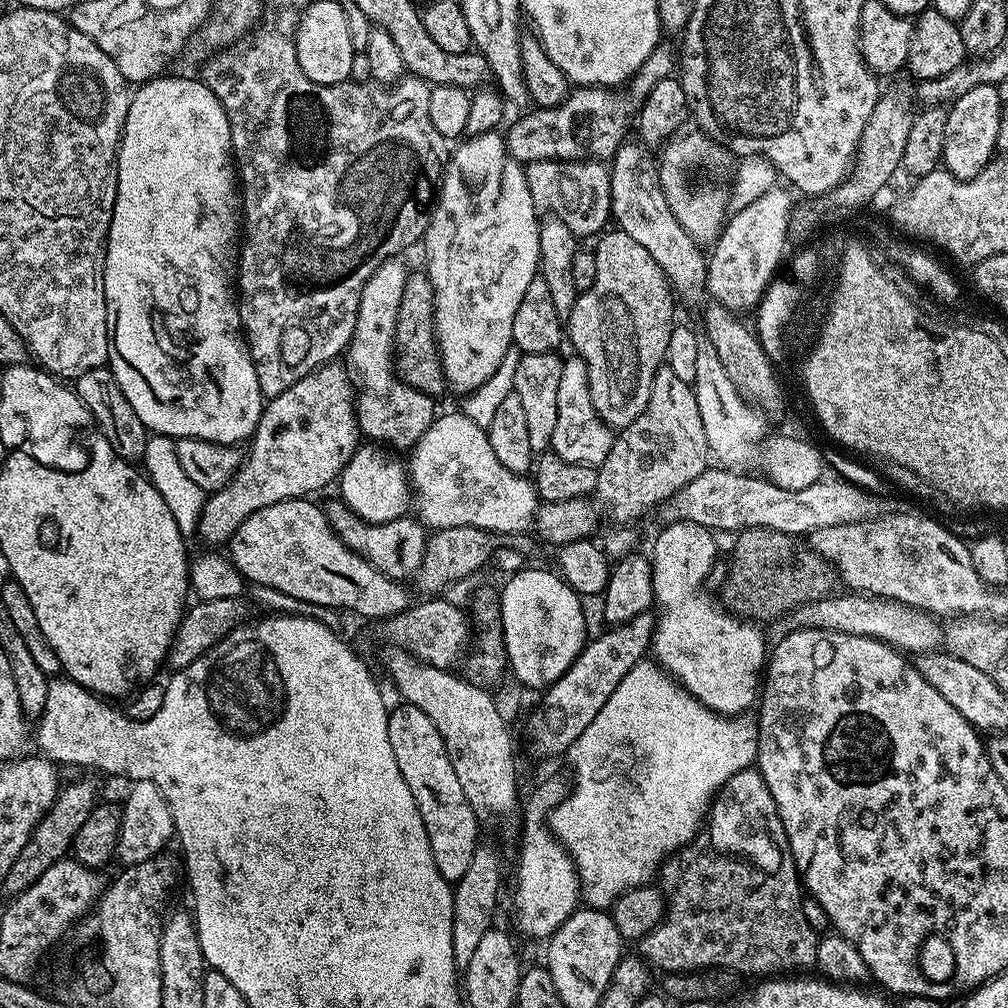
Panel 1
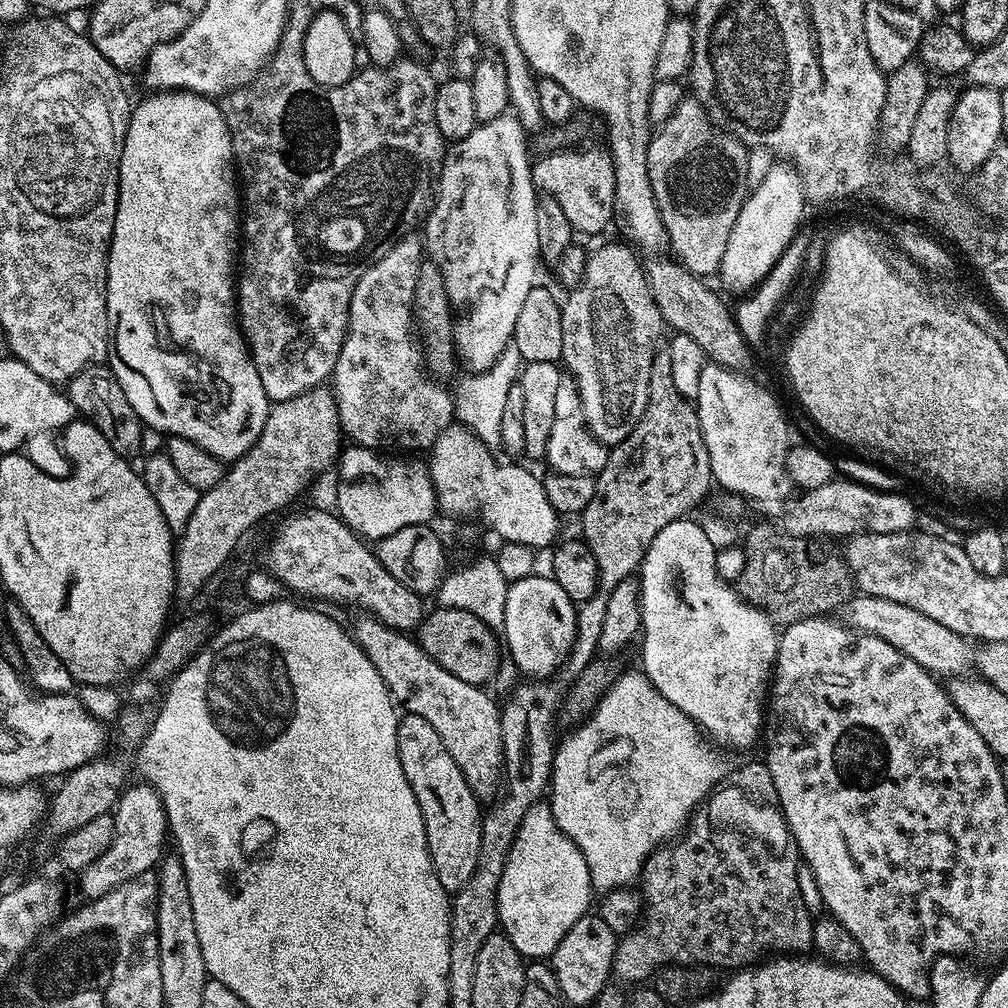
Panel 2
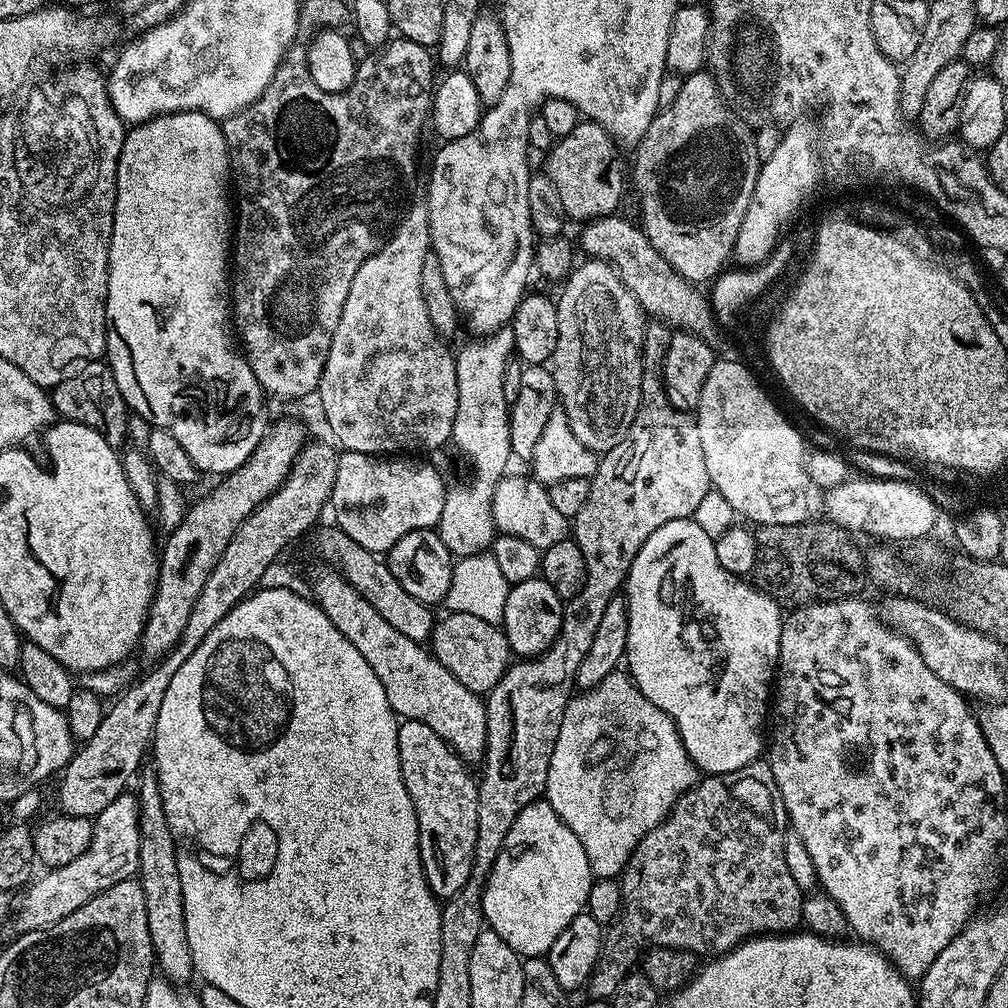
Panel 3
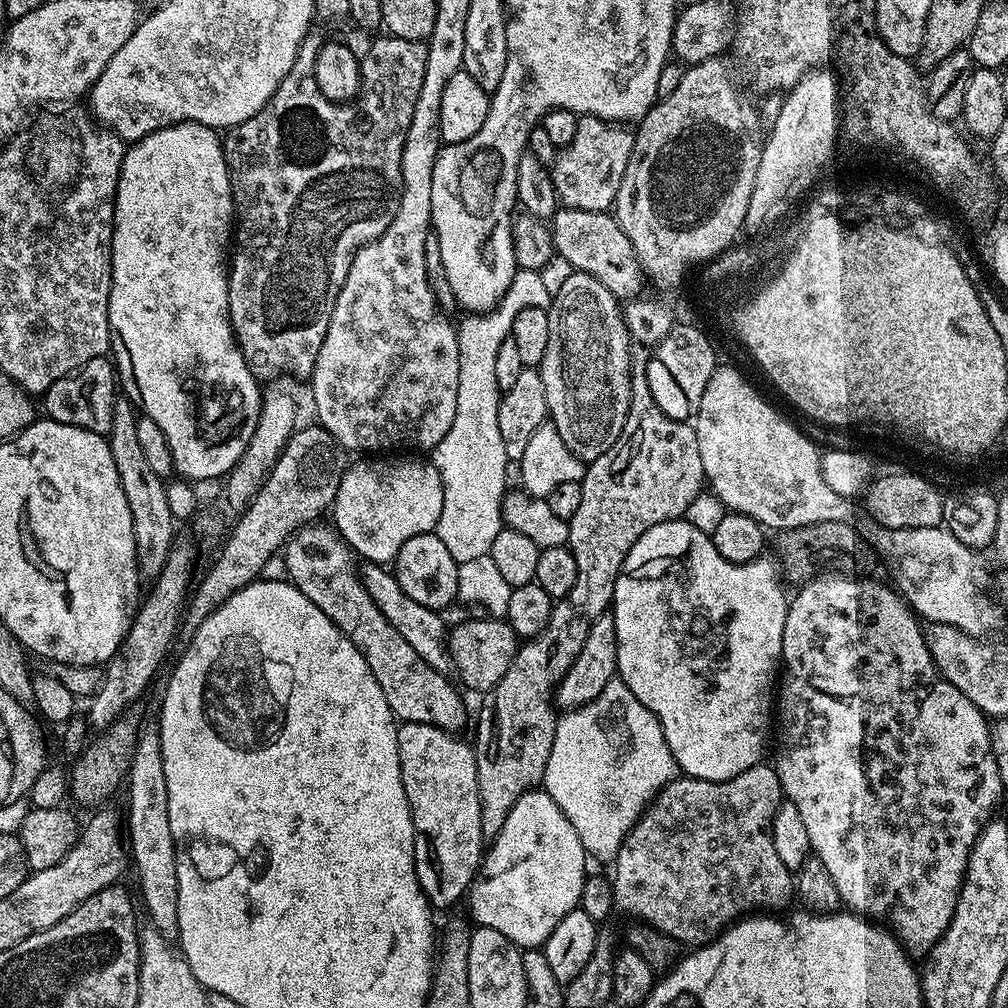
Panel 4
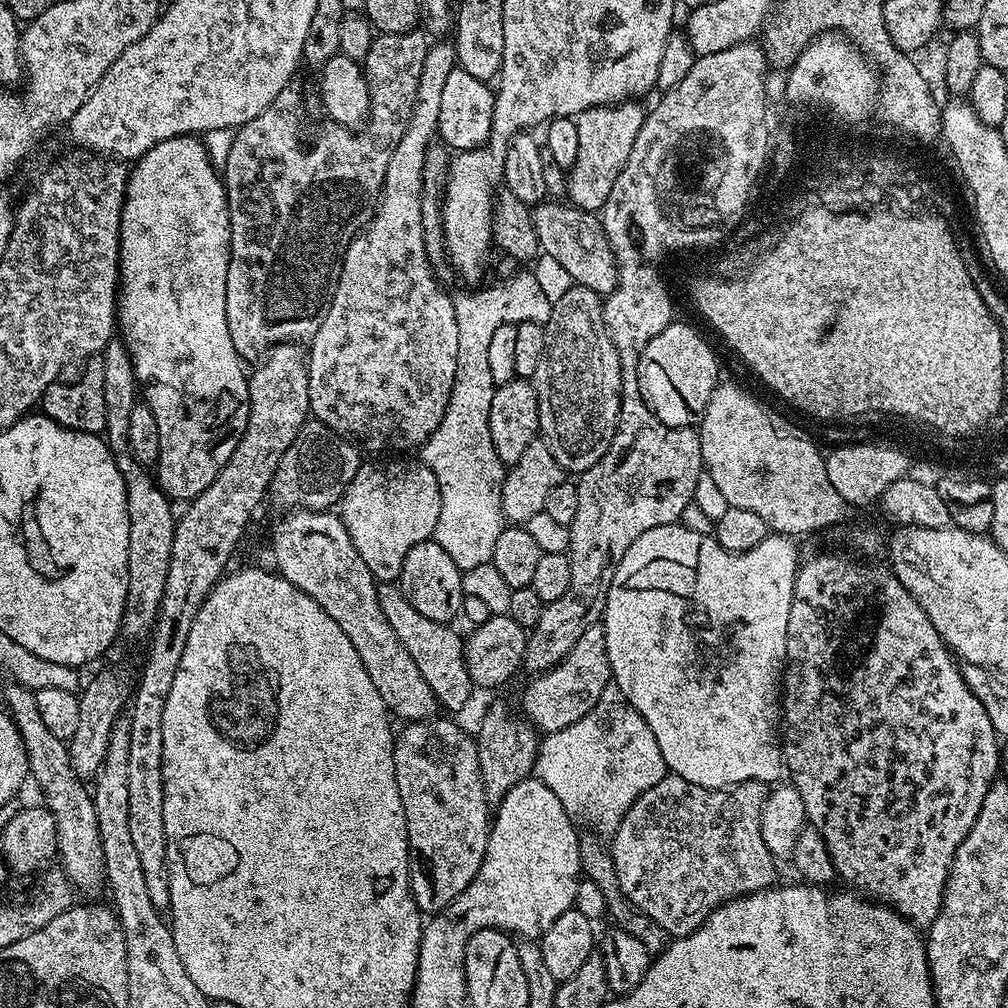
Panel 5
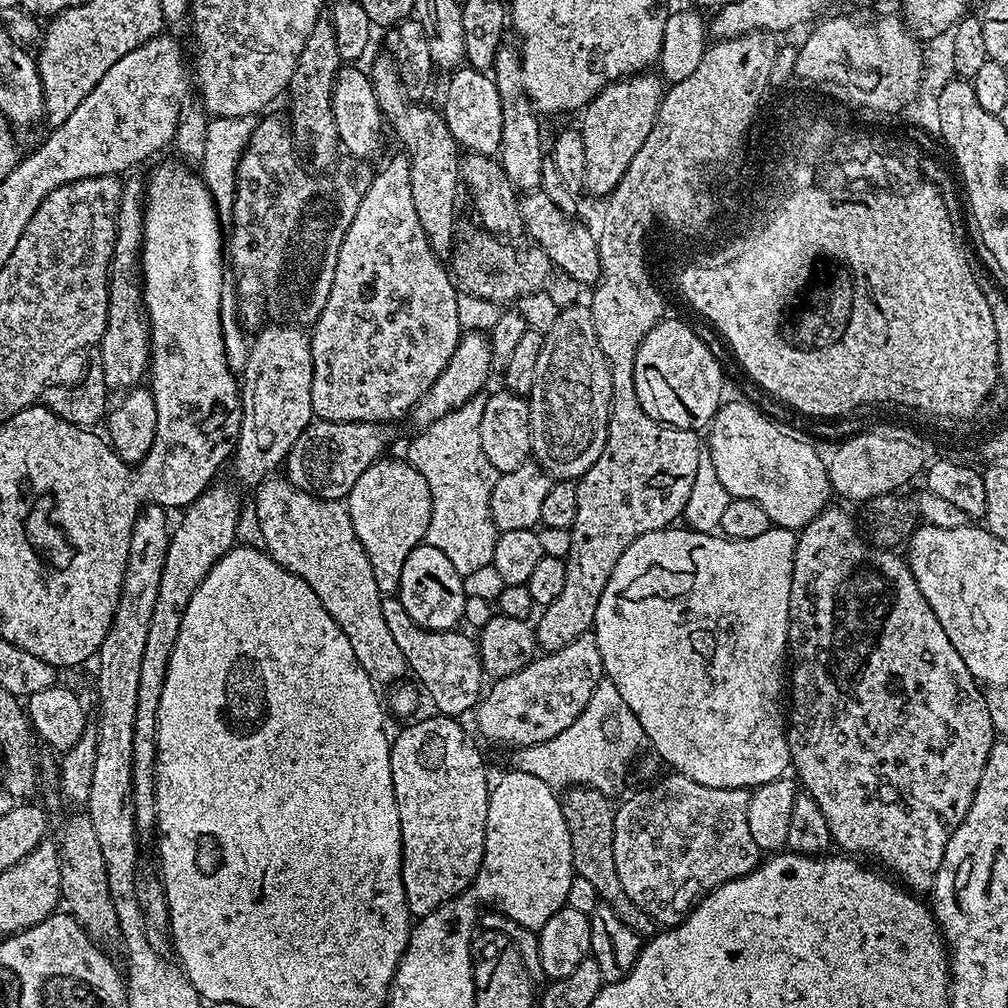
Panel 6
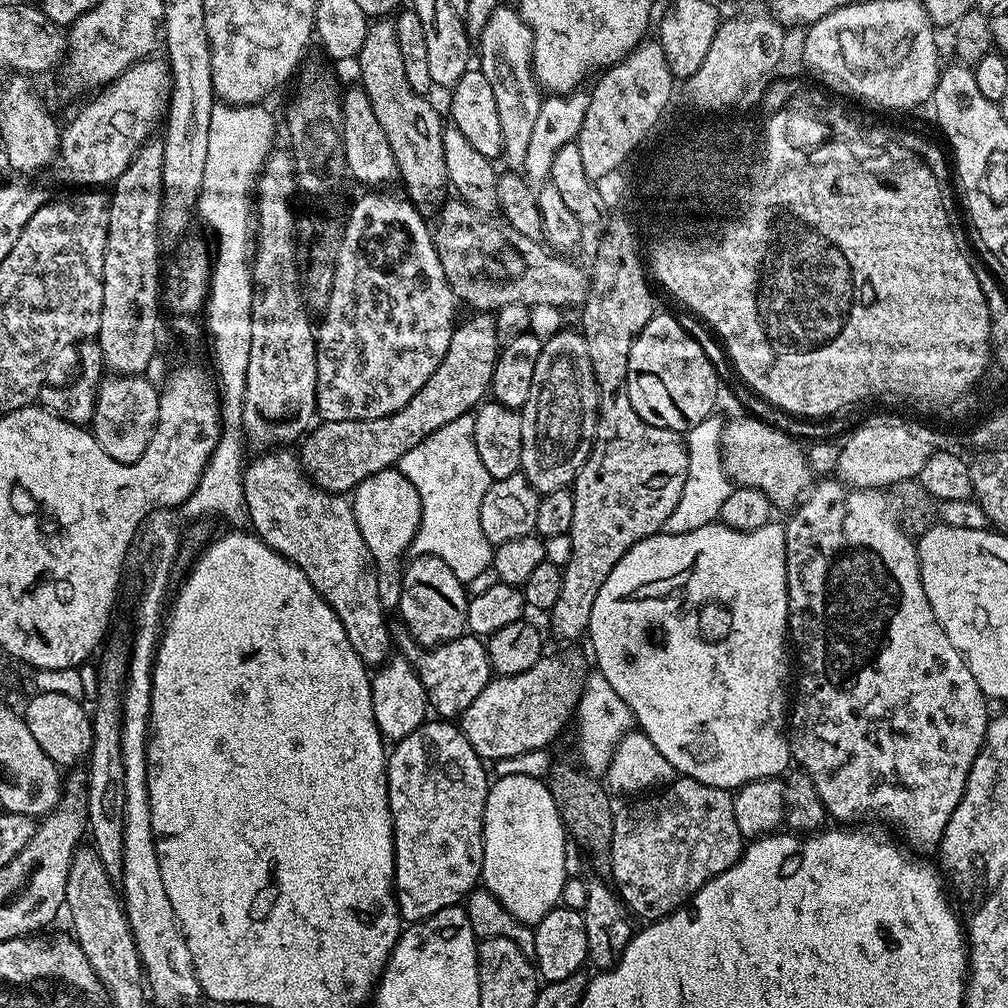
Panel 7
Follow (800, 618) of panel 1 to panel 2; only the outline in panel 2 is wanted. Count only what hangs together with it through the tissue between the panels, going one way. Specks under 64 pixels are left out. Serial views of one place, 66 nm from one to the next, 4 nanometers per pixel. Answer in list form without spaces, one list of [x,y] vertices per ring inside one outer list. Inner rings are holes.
[[[856,594],[843,605],[843,612],[845,616],[843,619],[851,627],[890,642],[890,646],[914,658],[914,662],[918,662],[918,666],[922,666],[927,672],[951,678],[965,675],[971,669],[968,668],[971,664],[973,667],[973,641],[969,637],[960,636],[954,630],[942,626],[942,622],[934,622],[934,618],[922,614],[922,610],[914,610],[914,606],[906,606],[890,598]]]

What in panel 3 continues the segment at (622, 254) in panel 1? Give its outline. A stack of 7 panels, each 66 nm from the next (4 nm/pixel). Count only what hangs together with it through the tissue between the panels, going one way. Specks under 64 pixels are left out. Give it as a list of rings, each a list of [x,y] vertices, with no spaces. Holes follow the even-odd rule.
[[[588,258],[583,262],[585,264],[577,263],[572,271],[568,273],[562,284],[564,289],[561,290],[560,296],[558,295],[556,300],[558,342],[550,361],[550,371],[556,387],[556,398],[559,407],[564,411],[566,418],[570,422],[570,430],[574,434],[574,438],[578,438],[578,442],[582,442],[582,446],[586,446],[591,452],[603,454],[611,450],[617,442],[627,436],[628,428],[636,417],[636,411],[640,409],[640,387],[642,386],[642,374],[646,363],[646,357],[644,357],[644,320],[646,321],[646,313],[640,307],[640,303],[636,301],[632,292],[626,290],[626,286],[621,282],[611,264],[607,264],[605,260],[595,258]]]

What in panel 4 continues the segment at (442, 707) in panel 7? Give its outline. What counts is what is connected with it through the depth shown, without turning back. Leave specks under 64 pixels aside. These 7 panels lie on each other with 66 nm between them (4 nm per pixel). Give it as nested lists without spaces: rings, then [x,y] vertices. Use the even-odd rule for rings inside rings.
[[[365,563],[362,568],[362,579],[370,598],[374,598],[374,606],[378,606],[378,610],[382,610],[390,626],[394,626],[394,630],[398,630],[398,634],[402,634],[402,638],[410,642],[410,647],[418,653],[418,658],[422,658],[422,662],[429,664],[435,672],[447,673],[450,668],[450,657],[446,627],[444,628],[445,617],[414,602],[414,598],[410,598],[410,594],[406,594],[406,590],[398,586],[395,575],[385,565]]]

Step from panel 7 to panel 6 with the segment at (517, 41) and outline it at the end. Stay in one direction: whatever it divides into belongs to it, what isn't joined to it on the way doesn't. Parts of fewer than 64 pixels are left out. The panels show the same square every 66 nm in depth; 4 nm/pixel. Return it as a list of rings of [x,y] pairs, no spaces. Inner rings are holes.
[[[502,46],[496,52],[496,57],[490,69],[490,75],[496,81],[498,94],[504,104],[502,118],[502,142],[498,159],[508,181],[516,190],[536,190],[540,187],[542,178],[542,160],[545,153],[540,150],[540,120],[524,95],[520,82],[520,53],[515,47]]]

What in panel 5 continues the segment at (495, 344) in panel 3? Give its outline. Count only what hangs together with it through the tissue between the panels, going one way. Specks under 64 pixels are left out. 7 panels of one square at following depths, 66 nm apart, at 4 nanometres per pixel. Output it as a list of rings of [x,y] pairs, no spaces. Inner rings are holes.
[[[520,272],[505,284],[496,284],[481,292],[460,292],[452,296],[454,319],[458,321],[456,381],[438,430],[422,446],[422,462],[434,474],[440,491],[435,542],[454,558],[454,566],[461,570],[492,563],[494,542],[506,527],[500,508],[500,487],[504,484],[506,466],[490,442],[490,402],[494,402],[497,390],[487,358],[490,338],[503,323],[547,324],[553,303],[553,297],[548,297],[539,278],[528,272]]]

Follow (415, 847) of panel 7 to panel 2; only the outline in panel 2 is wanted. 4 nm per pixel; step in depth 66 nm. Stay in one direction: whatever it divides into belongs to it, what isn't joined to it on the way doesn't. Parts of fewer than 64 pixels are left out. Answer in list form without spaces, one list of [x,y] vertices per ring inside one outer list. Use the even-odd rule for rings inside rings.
[[[401,715],[396,725],[396,737],[398,758],[402,762],[406,782],[410,782],[410,790],[414,790],[414,798],[418,798],[418,806],[422,810],[426,842],[438,882],[442,882],[447,892],[455,894],[466,878],[470,878],[478,860],[482,815],[482,808],[476,805],[479,804],[478,797],[470,790],[462,770],[458,770],[458,762],[450,758],[450,750],[442,746],[442,738],[438,738],[434,726],[430,726],[424,716]]]

